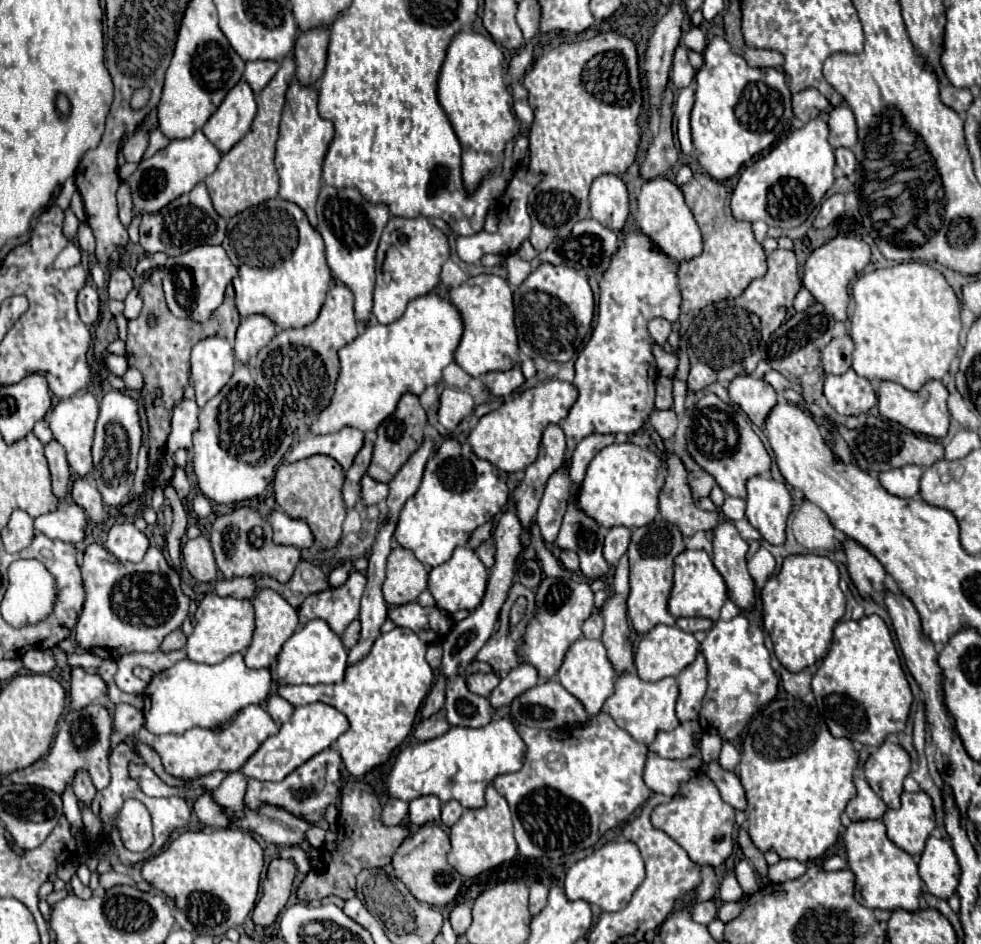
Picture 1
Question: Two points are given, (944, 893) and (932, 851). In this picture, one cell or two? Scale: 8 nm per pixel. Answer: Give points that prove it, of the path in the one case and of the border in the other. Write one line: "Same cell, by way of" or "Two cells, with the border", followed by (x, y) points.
Same cell, by way of (948, 887)

